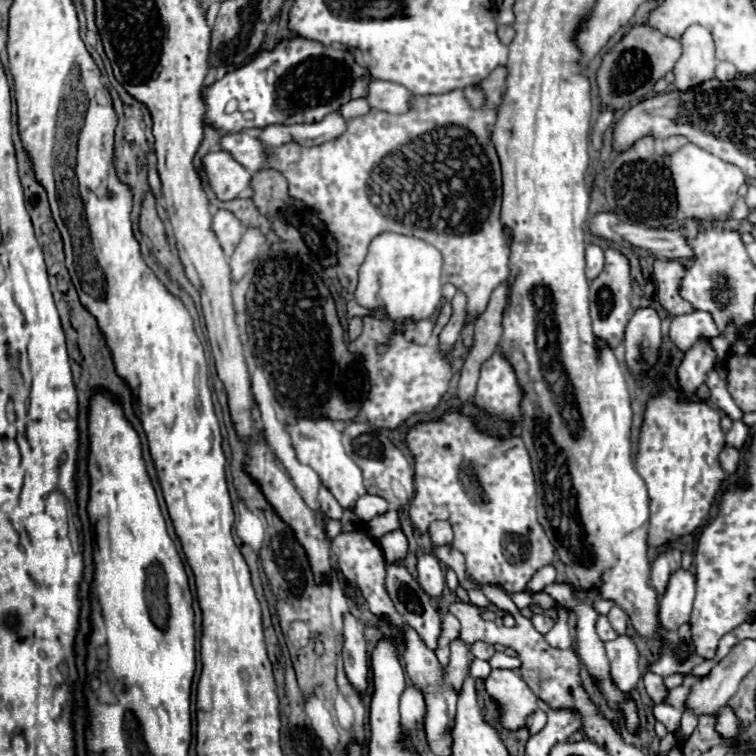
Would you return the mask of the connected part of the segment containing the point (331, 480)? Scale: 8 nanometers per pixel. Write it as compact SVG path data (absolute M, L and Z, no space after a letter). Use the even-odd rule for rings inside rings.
M300 417L296 419L294 423L288 423L286 427L286 433L290 435L292 439L292 447L296 451L296 457L300 463L312 467L322 483L330 489L330 493L336 497L336 501L344 507L344 517L342 517L342 529L344 531L350 531L354 529L354 523L358 521L354 511L352 511L352 505L356 503L358 497L362 497L366 493L364 485L362 485L362 471L360 467L344 453L344 447L342 447L342 431L340 431L340 425L328 417L318 417L318 419L312 419L312 417Z

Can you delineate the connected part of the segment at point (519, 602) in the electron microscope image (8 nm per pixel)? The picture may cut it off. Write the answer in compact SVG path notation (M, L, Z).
M502 587L500 588L512 599L512 601L520 610L529 607L532 604L533 594L528 594L525 592L512 594L512 593L508 593Z

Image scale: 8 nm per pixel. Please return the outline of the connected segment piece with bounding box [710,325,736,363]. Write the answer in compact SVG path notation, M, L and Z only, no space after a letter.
M728 325L728 329L723 334L714 339L710 339L710 344L715 350L714 353L716 353L718 363L724 363L724 359L728 355L728 349L730 349L730 343L734 341L734 335L736 335L736 327L734 325Z

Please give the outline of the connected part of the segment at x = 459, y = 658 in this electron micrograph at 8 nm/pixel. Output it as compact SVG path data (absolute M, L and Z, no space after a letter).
M454 641L450 645L450 651L452 651L452 655L450 655L446 677L448 677L448 681L450 681L450 685L454 689L460 689L462 687L462 681L468 675L468 667L470 667L470 663L472 663L474 657L472 657L468 645L462 643L462 641Z

